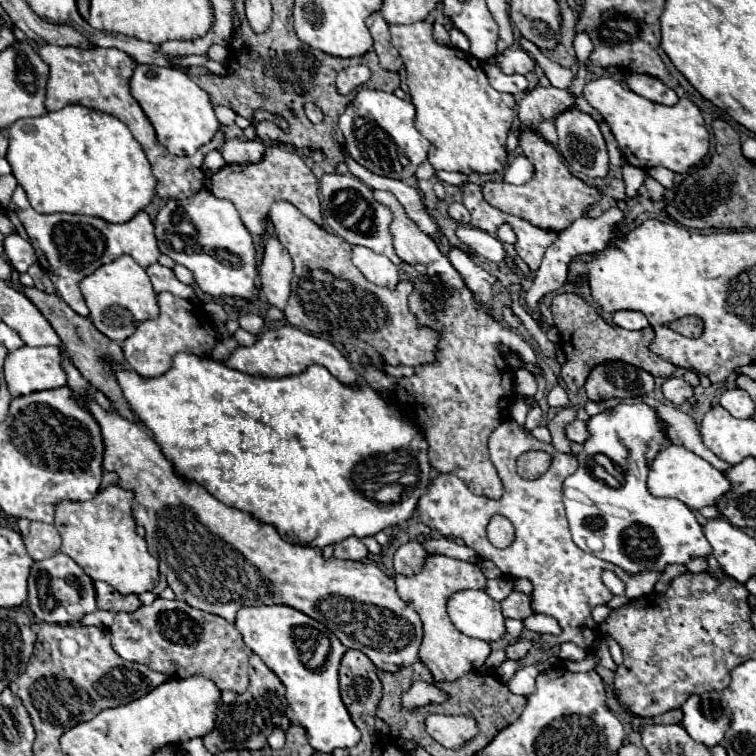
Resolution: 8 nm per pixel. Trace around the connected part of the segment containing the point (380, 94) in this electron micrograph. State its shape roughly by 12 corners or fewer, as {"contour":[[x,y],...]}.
{"contour":[[360,89],[340,115],[346,149],[404,181],[426,159],[410,101]]}

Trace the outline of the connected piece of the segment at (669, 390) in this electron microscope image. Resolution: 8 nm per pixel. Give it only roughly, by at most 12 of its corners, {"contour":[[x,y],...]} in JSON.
{"contour":[[670,377],[662,393],[672,403],[692,397],[692,387],[682,377]]}

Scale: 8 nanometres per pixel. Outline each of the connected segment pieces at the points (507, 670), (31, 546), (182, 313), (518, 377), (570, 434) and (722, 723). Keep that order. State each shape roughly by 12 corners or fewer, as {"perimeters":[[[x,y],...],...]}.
{"perimeters":[[[508,659],[496,669],[496,677],[506,681],[518,669],[518,663]],[[30,523],[24,537],[34,561],[46,559],[60,549],[54,525]],[[158,293],[160,315],[122,343],[130,369],[164,375],[176,353],[210,357],[214,325]],[[526,369],[514,373],[514,389],[520,397],[536,395],[536,377]],[[572,421],[566,437],[576,443],[586,443],[590,431],[586,421]],[[718,691],[690,695],[682,727],[706,747],[718,745],[732,713]]]}

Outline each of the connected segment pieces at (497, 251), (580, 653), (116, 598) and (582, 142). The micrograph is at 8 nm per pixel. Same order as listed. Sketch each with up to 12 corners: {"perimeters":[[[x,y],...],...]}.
{"perimeters":[[[468,225],[456,229],[458,239],[476,255],[502,263],[510,255],[490,233]],[[562,643],[558,655],[564,661],[582,661],[588,653],[574,643]],[[96,581],[96,603],[104,611],[136,611],[138,595],[120,595]],[[578,107],[556,115],[558,149],[572,173],[606,177],[598,123]]]}

